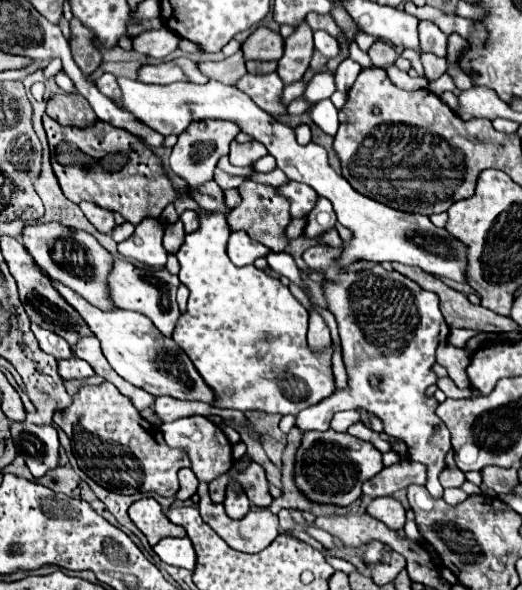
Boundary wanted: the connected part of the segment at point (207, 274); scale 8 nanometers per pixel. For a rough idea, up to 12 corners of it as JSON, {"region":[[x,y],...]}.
{"region":[[224,213],[180,251],[172,339],[216,407],[298,415],[334,391],[308,311],[226,255]]}

